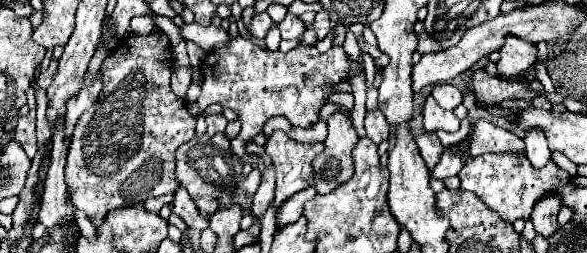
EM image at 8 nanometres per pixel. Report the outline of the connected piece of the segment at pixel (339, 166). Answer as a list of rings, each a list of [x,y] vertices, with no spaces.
[[[335,113],[331,119],[329,119],[329,135],[325,139],[325,149],[321,155],[317,155],[317,159],[313,161],[313,181],[311,181],[311,187],[317,189],[319,195],[327,195],[331,193],[333,189],[337,189],[339,185],[343,185],[345,181],[349,181],[355,173],[353,169],[353,157],[351,157],[351,151],[355,149],[359,137],[357,137],[357,131],[353,129],[351,121],[347,119],[347,115],[343,113]]]

